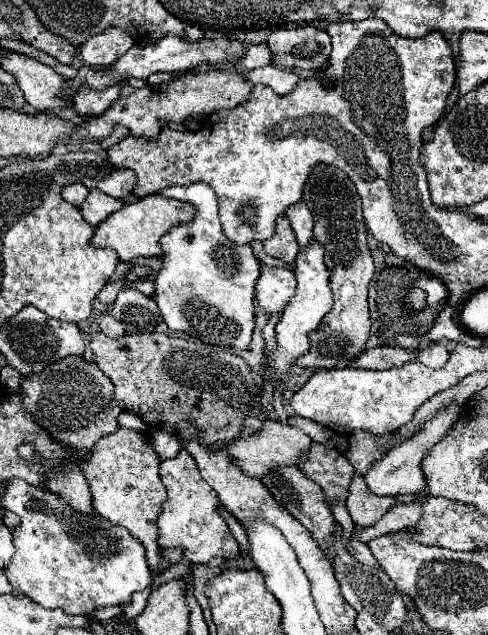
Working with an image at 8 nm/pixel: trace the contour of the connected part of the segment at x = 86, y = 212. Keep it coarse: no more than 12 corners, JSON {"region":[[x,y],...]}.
{"region":[[91,190],[79,206],[83,218],[97,226],[123,200]]}

